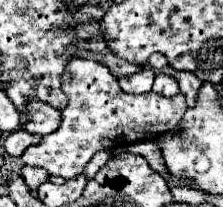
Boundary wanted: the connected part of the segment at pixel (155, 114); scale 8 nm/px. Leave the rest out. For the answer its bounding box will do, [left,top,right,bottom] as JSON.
[22,58,188,178]

